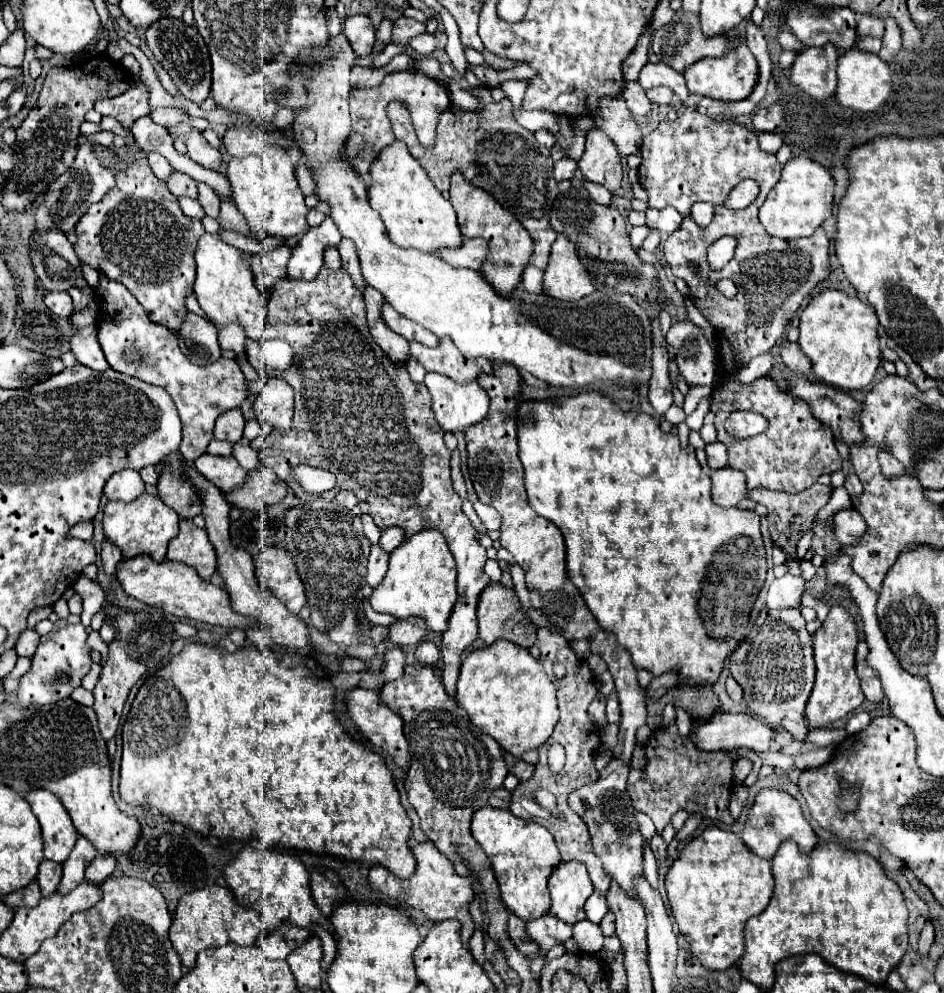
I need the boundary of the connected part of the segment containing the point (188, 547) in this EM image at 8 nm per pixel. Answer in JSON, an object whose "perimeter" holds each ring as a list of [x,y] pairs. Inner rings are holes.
{"perimeter":[[[180,521],[180,531],[170,541],[166,559],[194,567],[204,581],[216,571],[216,551],[208,541],[206,531],[198,529],[192,521]]]}

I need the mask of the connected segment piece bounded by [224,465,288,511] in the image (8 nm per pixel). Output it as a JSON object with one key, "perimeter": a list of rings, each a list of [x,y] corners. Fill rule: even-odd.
{"perimeter":[[[266,465],[256,467],[248,473],[246,481],[240,487],[234,487],[230,493],[224,493],[224,499],[238,509],[258,511],[262,507],[278,503],[288,491],[288,485],[272,473]]]}

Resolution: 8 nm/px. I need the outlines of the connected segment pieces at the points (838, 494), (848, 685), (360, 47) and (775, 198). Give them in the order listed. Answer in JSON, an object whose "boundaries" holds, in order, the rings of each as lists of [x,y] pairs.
{"boundaries":[[[[838,487],[838,489],[834,489],[832,499],[830,499],[828,505],[818,513],[818,517],[820,517],[820,519],[826,519],[826,517],[830,517],[832,513],[836,513],[836,511],[840,511],[840,509],[850,509],[850,507],[854,507],[854,505],[852,505],[852,497],[848,495],[848,491],[846,491],[844,487]]],[[[832,607],[828,619],[812,635],[812,641],[816,659],[816,681],[804,709],[804,723],[808,729],[824,729],[830,727],[830,723],[852,713],[864,701],[860,679],[854,671],[854,653],[860,639],[852,615],[844,607]]],[[[358,13],[358,15],[352,15],[344,21],[344,29],[342,33],[348,37],[354,53],[358,57],[366,57],[366,55],[372,55],[372,49],[374,49],[374,27],[372,27],[372,21],[370,17]]],[[[794,157],[782,169],[782,179],[776,183],[768,199],[760,207],[760,223],[768,235],[778,239],[798,239],[810,237],[830,215],[834,207],[834,177],[820,163]]]]}

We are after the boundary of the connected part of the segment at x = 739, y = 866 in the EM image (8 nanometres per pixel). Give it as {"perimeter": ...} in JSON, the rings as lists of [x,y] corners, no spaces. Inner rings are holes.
{"perimeter":[[[706,827],[672,863],[666,875],[666,893],[680,933],[698,961],[714,971],[732,967],[744,951],[744,925],[770,903],[774,877],[768,861],[752,857],[736,833]]]}

